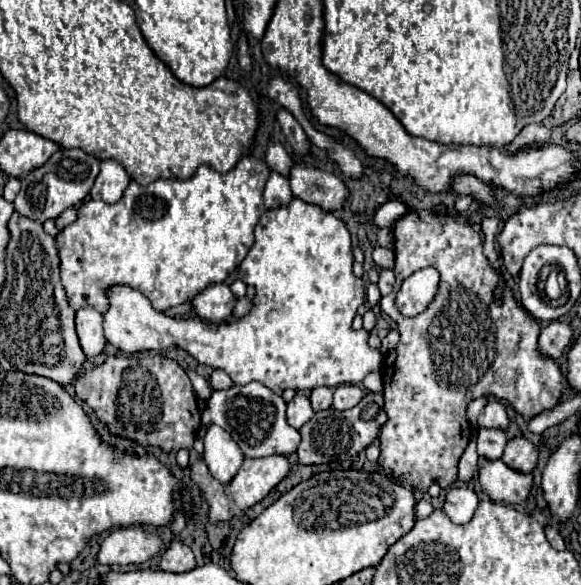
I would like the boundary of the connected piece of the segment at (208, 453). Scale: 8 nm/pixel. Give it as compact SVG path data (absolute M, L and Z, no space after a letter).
M210 426L204 436L204 462L216 480L228 484L240 470L244 454L224 428Z

